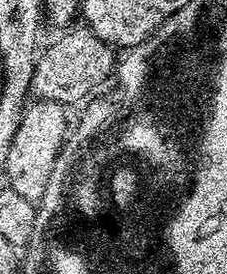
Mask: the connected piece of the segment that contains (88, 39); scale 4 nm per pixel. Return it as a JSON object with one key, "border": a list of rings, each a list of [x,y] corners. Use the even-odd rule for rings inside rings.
{"border":[[[83,25],[60,35],[63,36],[44,55],[42,52],[36,58],[31,95],[40,99],[52,99],[64,105],[79,105],[90,100],[107,78],[112,78],[117,66],[117,51]]]}

